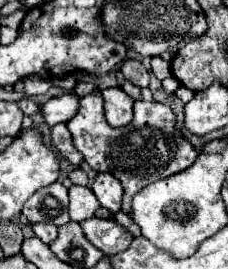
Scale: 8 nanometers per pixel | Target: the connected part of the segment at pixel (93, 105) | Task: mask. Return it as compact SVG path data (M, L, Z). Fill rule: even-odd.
M96 89L80 99L78 113L66 125L72 133L74 147L84 155L84 161L94 171L106 171L120 179L124 187L124 213L130 213L130 201L138 189L146 187L152 181L184 171L194 163L198 155L198 151L182 137L182 133L176 131L172 109L158 101L134 101L134 119L126 127L114 129L104 117L102 93Z

